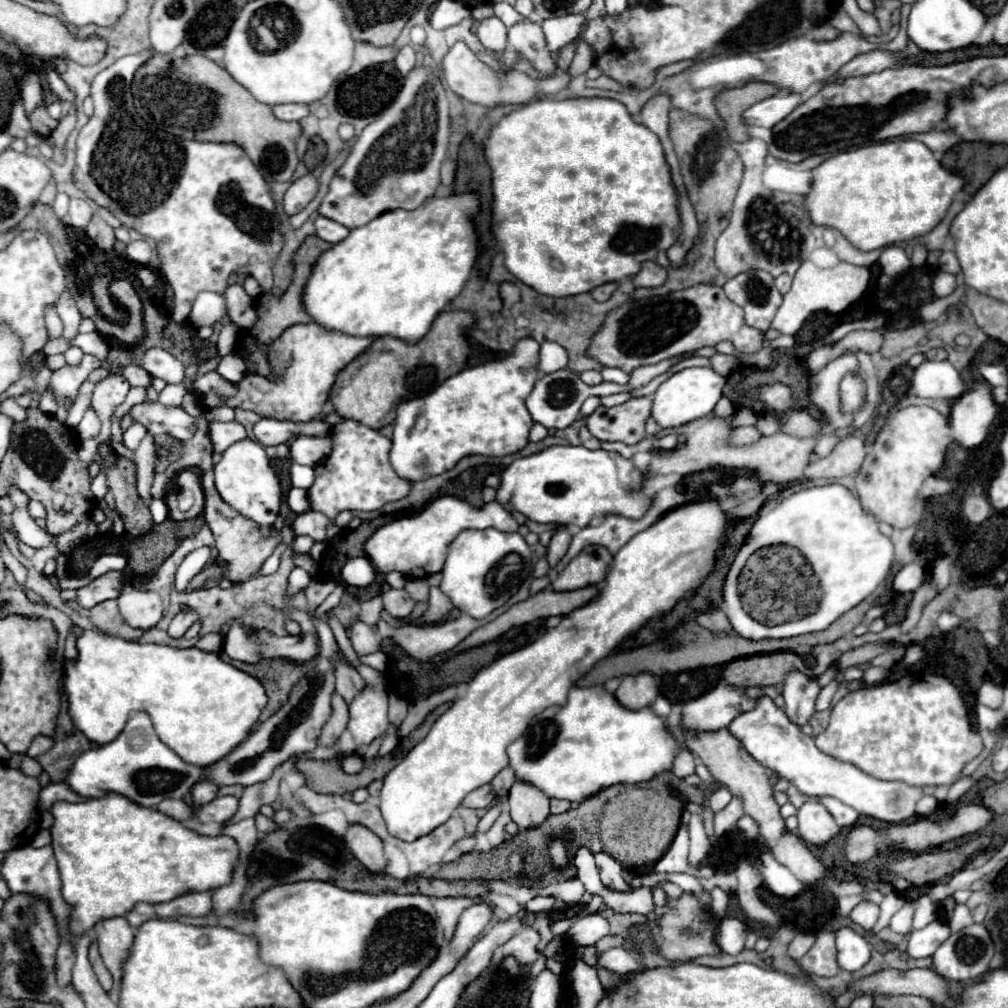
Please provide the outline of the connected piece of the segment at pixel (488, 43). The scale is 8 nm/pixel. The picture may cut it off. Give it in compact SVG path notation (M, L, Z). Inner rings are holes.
M487 17L477 27L477 37L489 51L505 51L507 49L507 27L497 17Z

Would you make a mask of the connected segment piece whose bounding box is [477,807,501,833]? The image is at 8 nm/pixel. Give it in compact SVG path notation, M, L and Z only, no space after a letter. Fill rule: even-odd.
M493 807L493 809L489 809L489 813L479 821L479 825L477 825L477 833L485 833L485 831L489 831L491 829L491 825L493 825L493 821L499 817L499 807Z

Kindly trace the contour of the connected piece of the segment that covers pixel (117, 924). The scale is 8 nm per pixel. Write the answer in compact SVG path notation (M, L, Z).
M111 917L95 923L93 931L95 931L95 941L99 945L101 959L115 981L113 993L117 993L121 981L121 963L129 953L129 947L135 937L135 929L127 923L125 917Z

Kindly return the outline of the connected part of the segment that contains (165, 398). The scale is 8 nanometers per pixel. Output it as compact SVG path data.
M167 385L161 393L159 393L159 403L167 405L167 407L181 407L181 399L185 395L185 387L179 385Z

